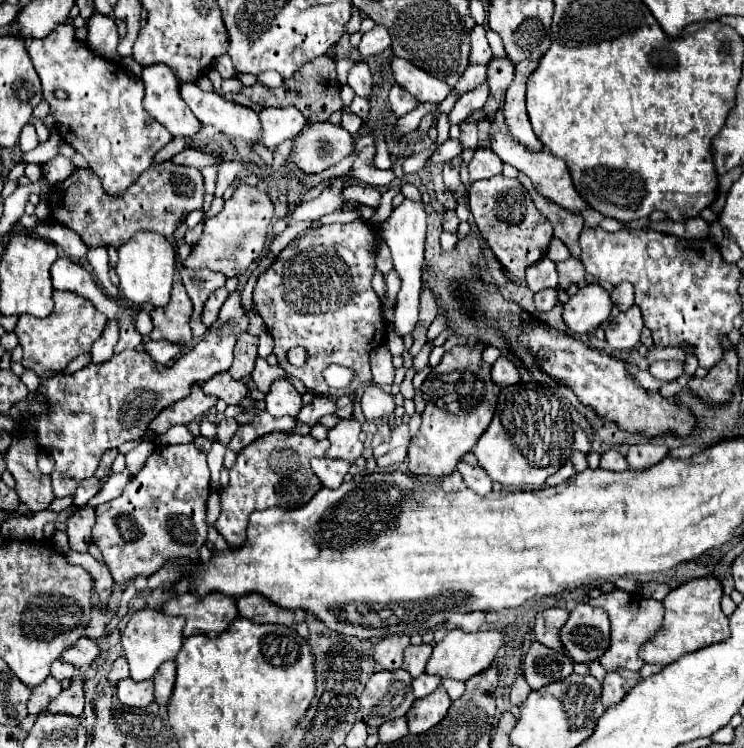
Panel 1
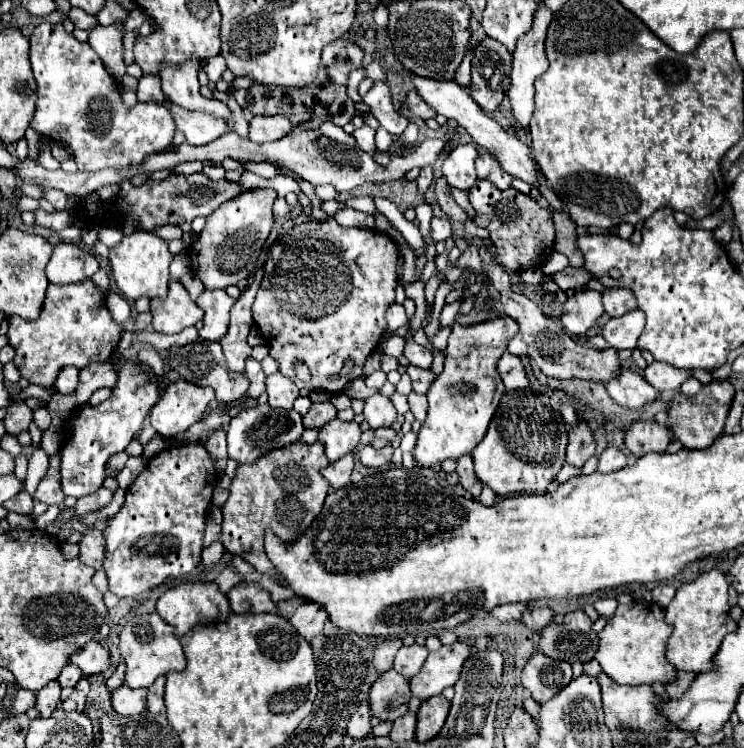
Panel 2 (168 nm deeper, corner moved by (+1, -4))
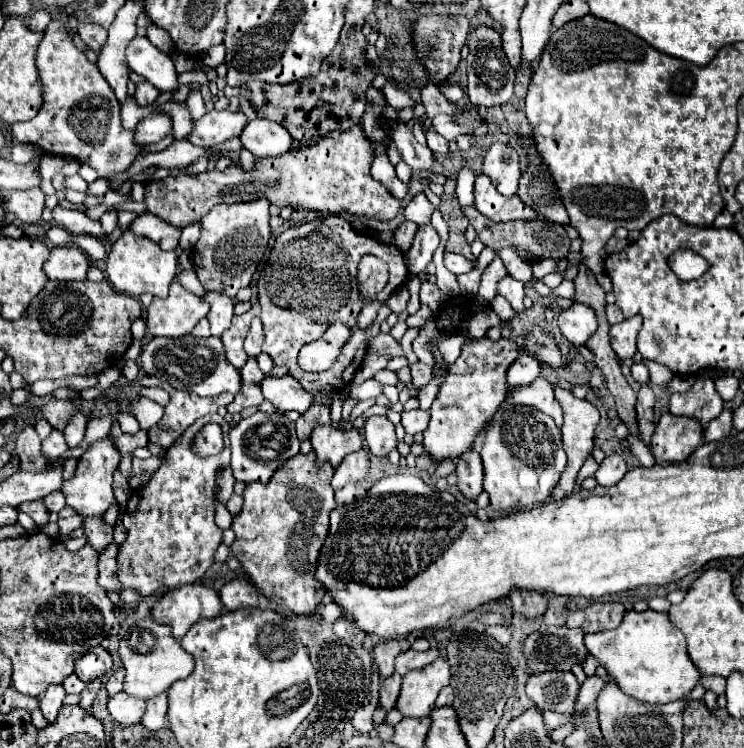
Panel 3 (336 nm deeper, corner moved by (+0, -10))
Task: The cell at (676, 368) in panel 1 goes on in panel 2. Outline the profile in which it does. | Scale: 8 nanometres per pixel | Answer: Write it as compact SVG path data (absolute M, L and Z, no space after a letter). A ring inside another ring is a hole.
M651 362L645 370L645 380L657 390L657 392L673 392L679 390L681 384L691 378L691 374L687 370L679 370L671 364L665 362Z

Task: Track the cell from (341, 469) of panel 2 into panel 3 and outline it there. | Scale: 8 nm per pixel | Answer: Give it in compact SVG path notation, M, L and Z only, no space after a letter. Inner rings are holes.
M358 450L348 454L342 464L338 466L334 478L332 478L332 488L340 490L342 486L350 484L350 482L360 482L362 478L366 478L370 470L370 460L368 460L368 450Z

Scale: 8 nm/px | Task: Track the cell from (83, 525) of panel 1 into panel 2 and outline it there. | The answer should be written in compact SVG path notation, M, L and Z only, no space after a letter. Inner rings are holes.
M87 528L79 540L79 558L83 564L99 570L103 562L105 538L97 528Z

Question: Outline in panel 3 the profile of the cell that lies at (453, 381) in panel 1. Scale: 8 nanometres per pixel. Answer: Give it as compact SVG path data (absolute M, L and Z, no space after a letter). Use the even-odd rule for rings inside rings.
M474 340L462 348L460 358L450 366L446 380L440 386L440 392L430 408L432 420L428 430L424 432L426 452L436 460L448 460L460 456L462 452L472 448L474 438L486 428L496 410L500 408L504 396L508 394L506 370L512 360L520 356L520 348L512 340Z

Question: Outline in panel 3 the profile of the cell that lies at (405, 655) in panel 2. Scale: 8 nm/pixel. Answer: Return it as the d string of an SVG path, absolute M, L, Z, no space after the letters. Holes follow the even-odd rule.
M430 648L426 652L416 652L416 650L406 650L396 658L396 672L400 676L404 676L406 672L414 670L414 668L424 668L428 664L432 664L436 658L440 656L438 648Z

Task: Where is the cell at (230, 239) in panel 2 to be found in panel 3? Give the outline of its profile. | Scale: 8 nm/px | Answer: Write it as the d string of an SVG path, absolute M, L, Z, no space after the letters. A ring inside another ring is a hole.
M260 198L242 204L220 204L212 208L202 220L202 236L190 252L196 266L196 276L206 290L226 292L230 298L240 288L246 288L258 270L270 240L270 202Z

